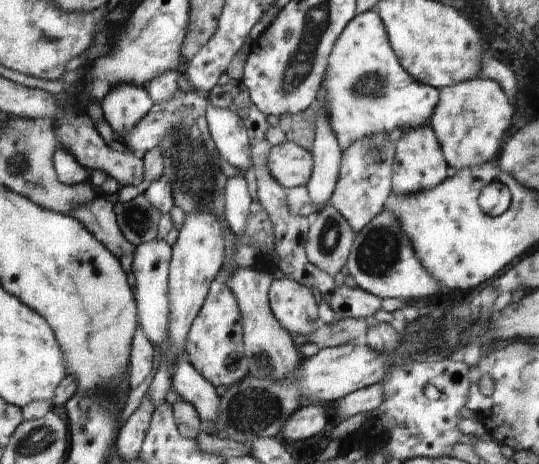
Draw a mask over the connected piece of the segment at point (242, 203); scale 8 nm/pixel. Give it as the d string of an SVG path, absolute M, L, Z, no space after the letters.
M240 175L230 177L225 185L224 211L235 237L242 236L252 201L245 178Z

